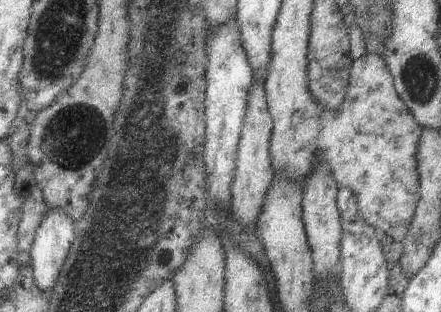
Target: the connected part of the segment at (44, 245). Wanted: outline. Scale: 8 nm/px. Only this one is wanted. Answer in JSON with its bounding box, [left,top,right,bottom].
[31,209,76,293]

